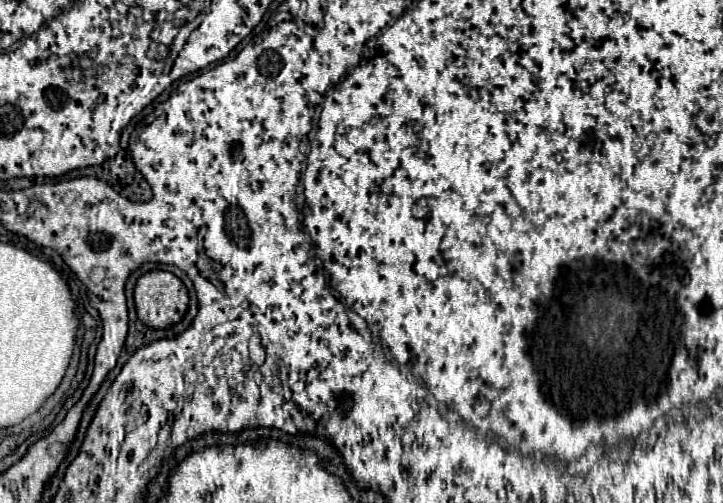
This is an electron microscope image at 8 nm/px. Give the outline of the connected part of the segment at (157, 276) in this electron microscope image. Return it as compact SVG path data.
M166 270L142 274L134 288L138 318L152 328L176 324L188 310L188 292L178 276Z

